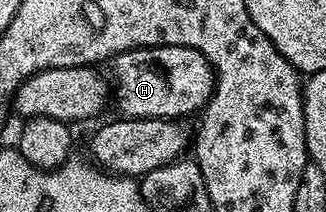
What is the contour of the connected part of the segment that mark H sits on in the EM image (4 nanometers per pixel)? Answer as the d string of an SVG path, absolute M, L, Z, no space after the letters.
M161 44L155 48L133 48L113 57L112 96L118 99L123 117L135 120L178 120L201 113L214 93L214 68L204 54L188 46Z

